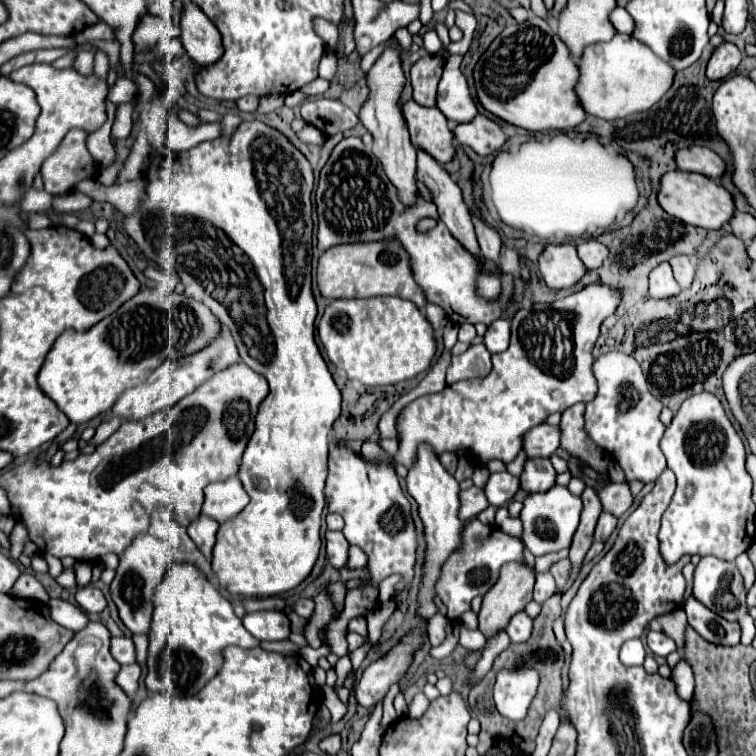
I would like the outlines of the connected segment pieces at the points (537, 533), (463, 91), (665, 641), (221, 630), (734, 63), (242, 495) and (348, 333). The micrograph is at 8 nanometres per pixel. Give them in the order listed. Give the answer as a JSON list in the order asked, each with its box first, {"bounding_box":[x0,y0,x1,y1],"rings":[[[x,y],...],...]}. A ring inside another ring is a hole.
[{"bounding_box":[521,486,583,558],"rings":[[[553,486],[541,494],[529,494],[523,502],[521,522],[523,522],[523,542],[527,550],[539,558],[549,552],[559,552],[571,546],[571,538],[579,526],[579,514],[583,510],[583,502],[579,496],[573,496],[567,486]]]},{"bounding_box":[437,56,477,124],"rings":[[[449,56],[449,60],[445,62],[443,76],[441,76],[441,82],[439,82],[439,92],[437,92],[437,108],[439,108],[449,120],[461,124],[461,122],[471,122],[471,120],[477,116],[477,106],[475,106],[475,100],[473,100],[473,96],[471,96],[467,78],[465,78],[463,72],[459,70],[457,62],[461,62],[461,56]]]},{"bounding_box":[647,632,675,656],"rings":[[[647,632],[647,646],[657,656],[667,656],[669,652],[675,650],[675,642],[669,636],[661,634],[661,632]]]},{"bounding_box":[145,564,259,698],"rings":[[[175,564],[173,570],[167,572],[165,580],[159,584],[155,592],[155,610],[153,610],[153,622],[149,632],[149,674],[145,678],[145,686],[149,692],[169,694],[175,698],[195,696],[201,692],[201,688],[215,678],[221,670],[221,654],[227,646],[235,644],[241,648],[255,648],[259,646],[259,640],[253,638],[241,624],[241,620],[233,614],[231,602],[217,590],[213,582],[209,582],[195,566],[191,564]]]},{"bounding_box":[707,42,741,80],"rings":[[[721,42],[713,50],[713,54],[707,62],[707,78],[709,80],[723,80],[739,66],[739,62],[741,62],[739,48],[731,42]]]},{"bounding_box":[203,476,249,524],"rings":[[[237,476],[205,486],[203,512],[209,518],[217,520],[219,524],[227,522],[229,518],[235,518],[247,504],[249,504],[249,496],[243,490],[241,480]]]},{"bounding_box":[319,296,437,386],"rings":[[[399,296],[333,300],[319,322],[319,340],[329,360],[365,386],[397,384],[429,370],[437,354],[433,326],[413,302]]]}]

